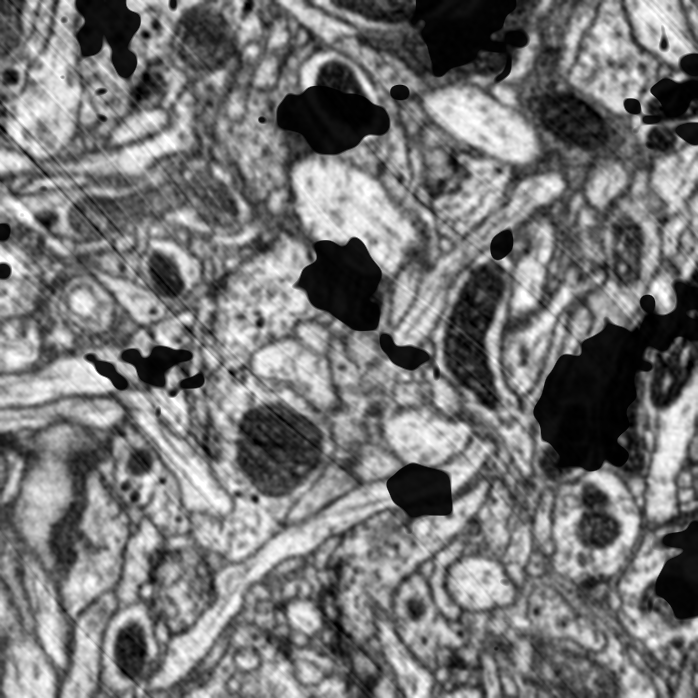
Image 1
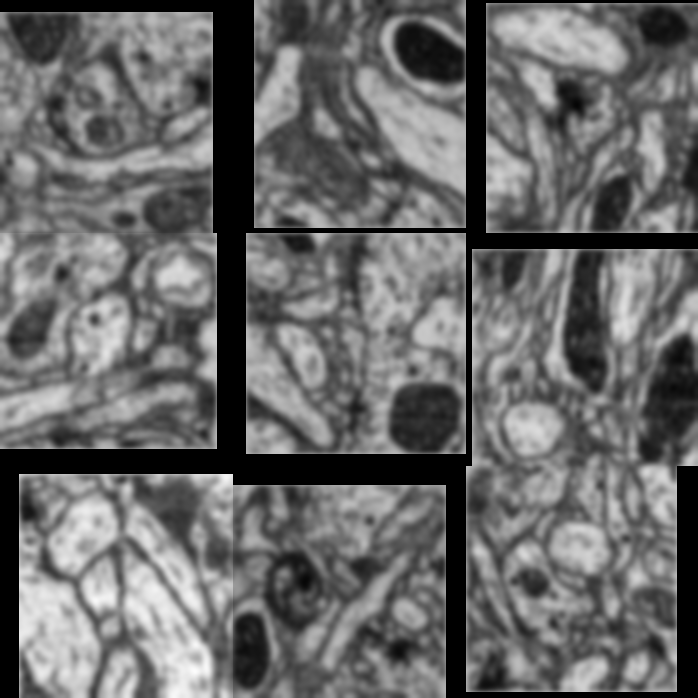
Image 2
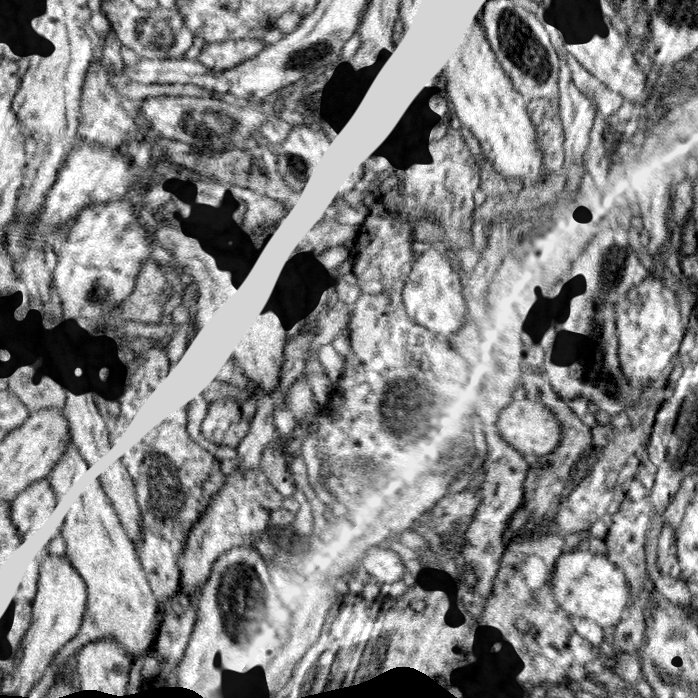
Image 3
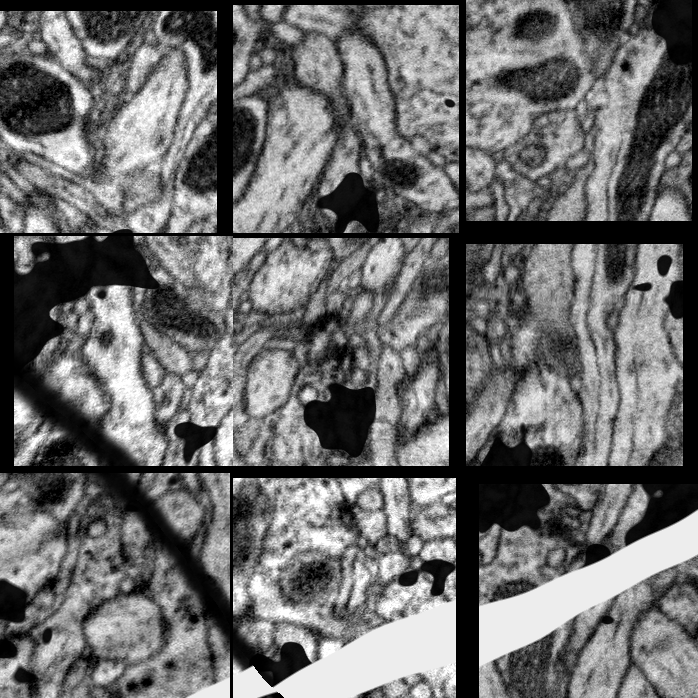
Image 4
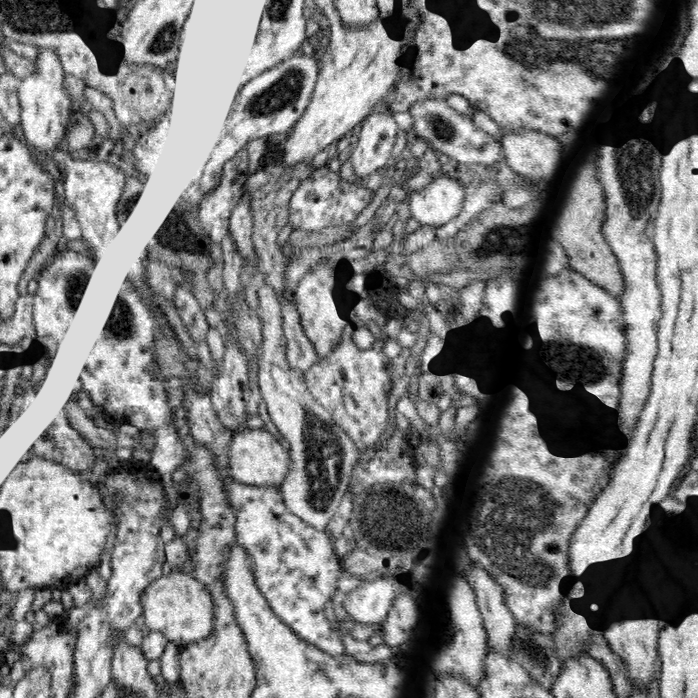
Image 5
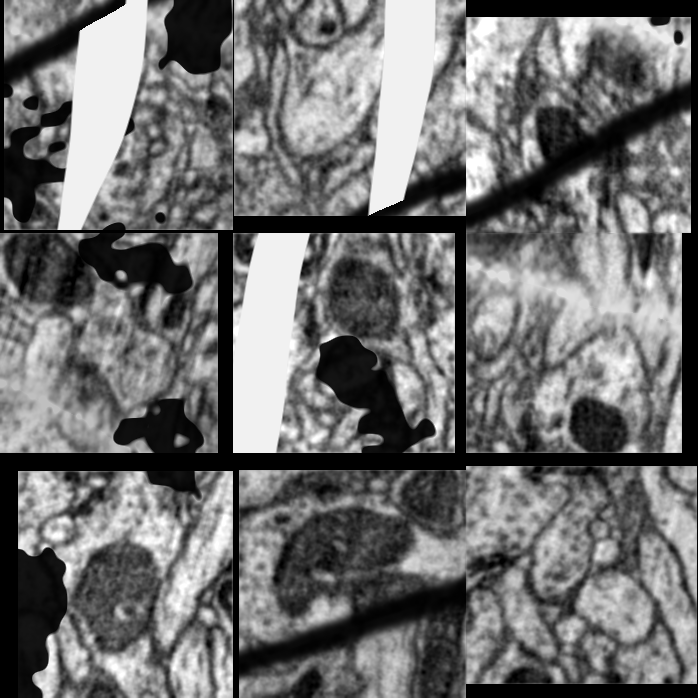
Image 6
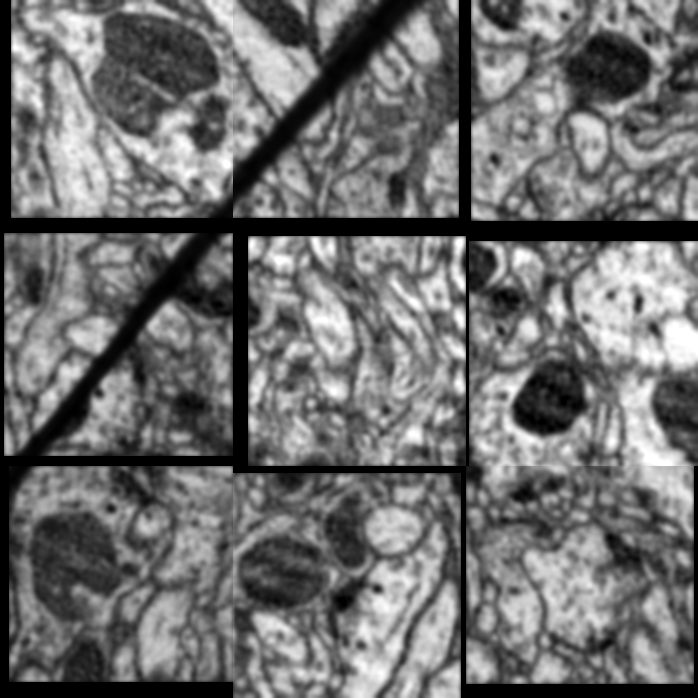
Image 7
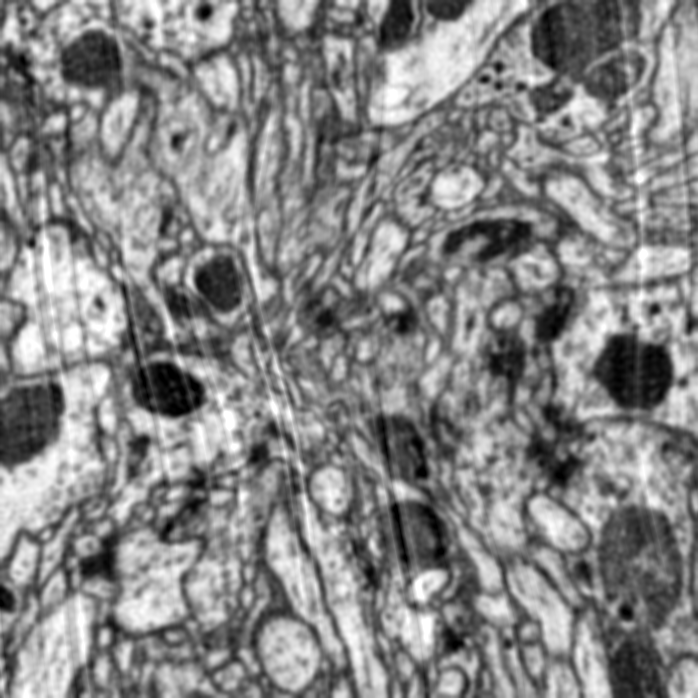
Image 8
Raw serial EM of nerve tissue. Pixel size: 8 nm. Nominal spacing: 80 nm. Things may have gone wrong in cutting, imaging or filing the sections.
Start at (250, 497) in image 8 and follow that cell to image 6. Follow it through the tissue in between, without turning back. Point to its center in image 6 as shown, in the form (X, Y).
(562, 554)

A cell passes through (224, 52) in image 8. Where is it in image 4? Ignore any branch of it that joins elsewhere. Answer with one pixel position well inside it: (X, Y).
(54, 29)

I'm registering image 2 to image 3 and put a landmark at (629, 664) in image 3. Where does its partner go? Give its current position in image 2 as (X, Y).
(622, 601)

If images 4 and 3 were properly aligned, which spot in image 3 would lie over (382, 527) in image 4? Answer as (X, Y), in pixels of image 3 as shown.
(294, 406)

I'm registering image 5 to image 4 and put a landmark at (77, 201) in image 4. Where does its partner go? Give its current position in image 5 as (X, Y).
(79, 105)

